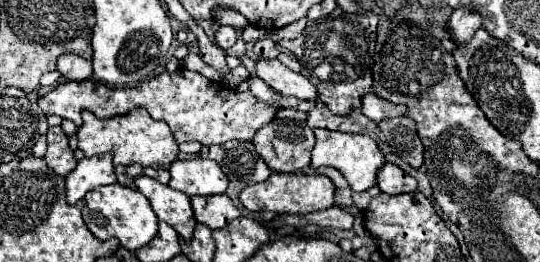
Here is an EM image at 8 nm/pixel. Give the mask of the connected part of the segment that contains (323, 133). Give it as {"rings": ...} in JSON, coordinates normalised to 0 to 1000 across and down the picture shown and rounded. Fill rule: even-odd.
{"rings":[[[581,492],[585,553],[578,569],[578,637],[619,637],[626,645],[652,729],[678,729],[696,706],[696,668],[711,637],[715,607],[700,561],[700,546],[681,515],[644,515],[630,500],[607,500],[607,492]]]}

